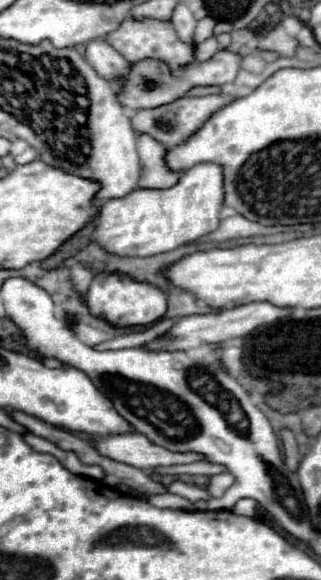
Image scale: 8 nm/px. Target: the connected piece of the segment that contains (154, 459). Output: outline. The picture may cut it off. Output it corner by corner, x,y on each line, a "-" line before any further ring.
140,433
100,437
94,445
102,455
146,471
160,465
200,461
200,457
192,457
192,453
168,453
168,449
156,449
156,445
152,445
146,437
140,437

